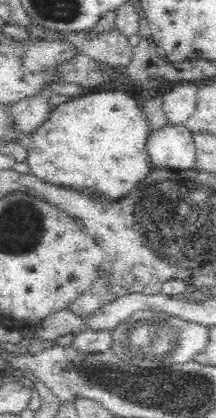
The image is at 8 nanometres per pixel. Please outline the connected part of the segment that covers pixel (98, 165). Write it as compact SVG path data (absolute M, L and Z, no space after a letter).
M118 89L75 96L52 108L50 116L30 134L30 172L48 184L116 202L152 172L147 151L151 130L142 105Z

